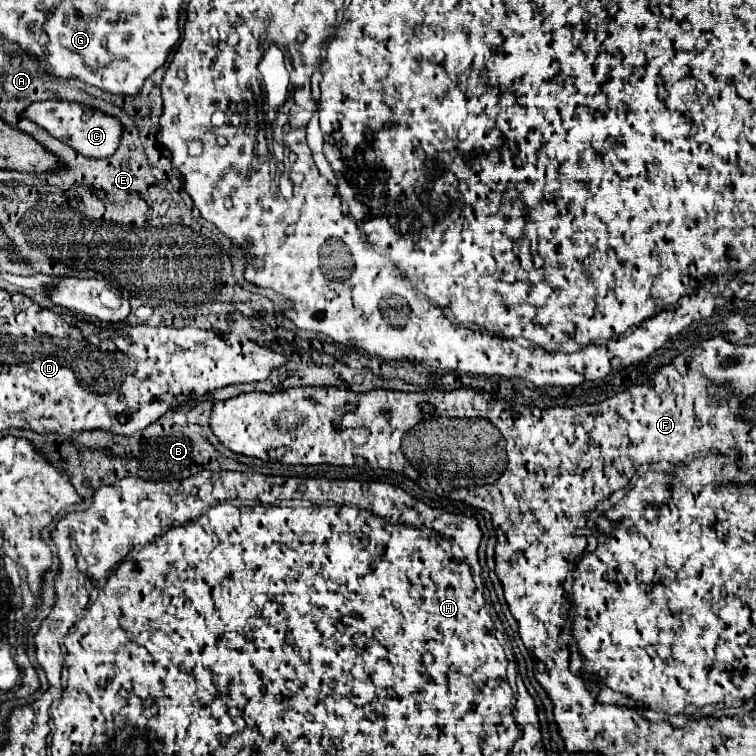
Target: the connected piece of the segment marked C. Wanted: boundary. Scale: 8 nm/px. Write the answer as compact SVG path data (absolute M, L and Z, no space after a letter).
M50 99L50 101L32 103L24 115L36 125L40 125L42 129L46 129L50 135L54 135L56 139L60 139L62 143L74 147L84 157L102 157L102 159L110 157L118 149L120 137L124 133L124 127L116 117L106 115L102 111L92 109L90 105L76 103L76 101L70 103L64 99Z

